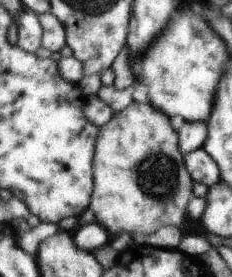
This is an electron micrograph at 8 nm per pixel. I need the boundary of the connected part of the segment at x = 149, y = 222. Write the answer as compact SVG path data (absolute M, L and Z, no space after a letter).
M133 101L133 104L116 113L115 118L106 124L101 129L100 139L98 140L96 154L96 192L92 200L91 209L97 218L97 222L103 226L109 228L109 232L113 236L117 234L123 234L123 232L131 232L131 234L153 234L157 232L162 226L177 226L182 228L183 226L191 225L193 220L188 214L188 206L191 204L193 197L196 194L196 181L192 172L189 170L187 156L185 156L180 145L180 131L173 128L173 122L171 122L171 116L167 114L163 109L158 109L152 102L150 104Z

